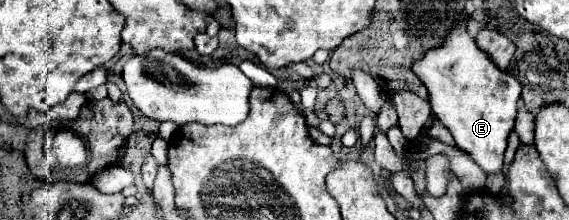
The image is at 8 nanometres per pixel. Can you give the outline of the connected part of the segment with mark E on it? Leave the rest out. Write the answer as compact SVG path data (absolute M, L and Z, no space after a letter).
M466 22L464 26L456 26L442 46L432 48L416 62L414 72L428 88L432 112L450 130L456 146L486 174L500 174L508 136L516 122L516 102L522 92L520 82L480 52L474 38L466 32Z

